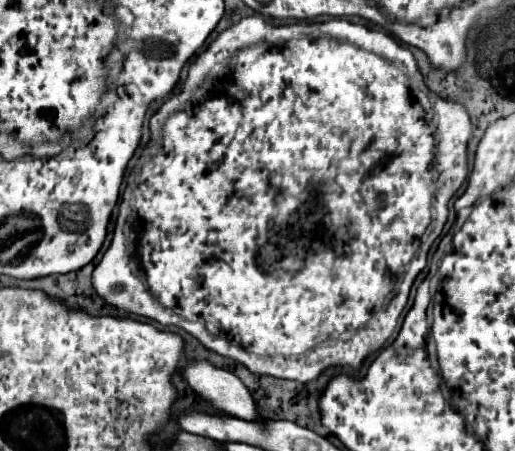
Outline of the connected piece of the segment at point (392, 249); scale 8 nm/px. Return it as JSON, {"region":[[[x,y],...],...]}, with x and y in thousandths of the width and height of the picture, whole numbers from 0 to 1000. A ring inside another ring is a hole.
{"region":[[[507,35],[472,40],[468,49],[452,53],[429,71],[371,146],[351,208],[328,217],[293,262],[293,306],[247,399],[250,417],[243,421],[235,448],[223,528],[181,599],[181,634],[188,652],[216,678],[297,705],[313,718],[340,718],[340,701],[355,701],[359,710],[386,718],[375,723],[375,736],[390,741],[386,749],[394,767],[476,807],[491,829],[604,847],[635,812],[674,807],[697,816],[701,803],[759,745],[771,705],[790,674],[798,630],[825,594],[825,550],[817,550],[817,528],[841,488],[837,461],[845,457],[845,497],[856,506],[868,483],[864,475],[872,439],[907,395],[903,333],[907,310],[918,302],[915,266],[899,235],[856,222],[847,206],[833,204],[825,193],[821,177],[810,169],[806,129],[790,106],[767,98],[767,89],[755,93],[755,80],[744,71],[720,71],[701,53],[639,44],[623,53],[530,58],[518,53]],[[670,732],[682,736],[674,741],[674,754],[662,745]]]}

